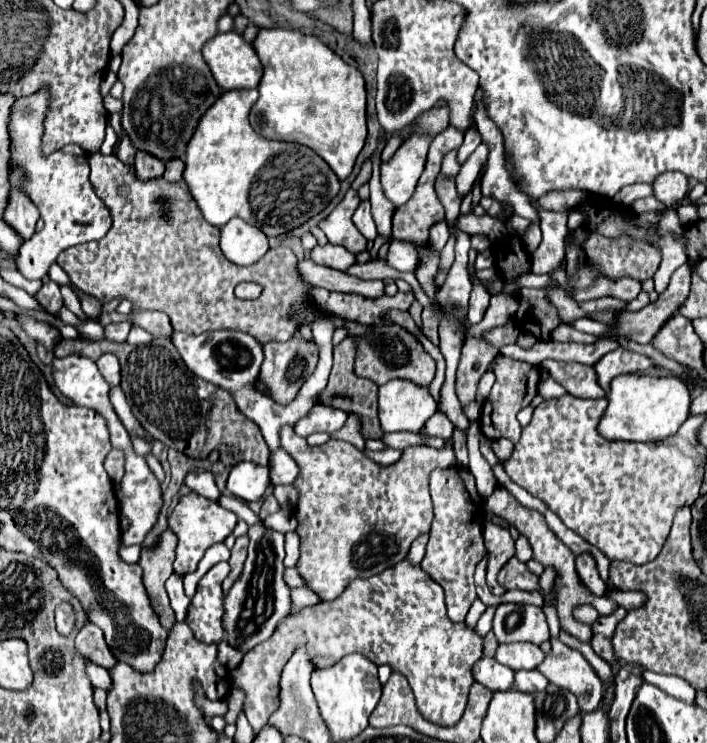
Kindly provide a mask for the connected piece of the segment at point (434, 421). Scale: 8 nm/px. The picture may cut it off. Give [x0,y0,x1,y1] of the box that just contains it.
[422,412,454,438]

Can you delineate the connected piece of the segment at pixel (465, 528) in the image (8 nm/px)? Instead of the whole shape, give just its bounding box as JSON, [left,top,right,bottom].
[420,466,486,622]

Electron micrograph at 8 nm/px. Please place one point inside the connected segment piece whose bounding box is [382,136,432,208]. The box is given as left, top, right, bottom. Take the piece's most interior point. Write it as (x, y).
(399, 176)

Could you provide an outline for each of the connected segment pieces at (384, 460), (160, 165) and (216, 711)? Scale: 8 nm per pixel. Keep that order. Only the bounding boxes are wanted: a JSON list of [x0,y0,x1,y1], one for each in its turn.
[[364,448,400,464],[134,150,164,180],[192,682,228,724]]

